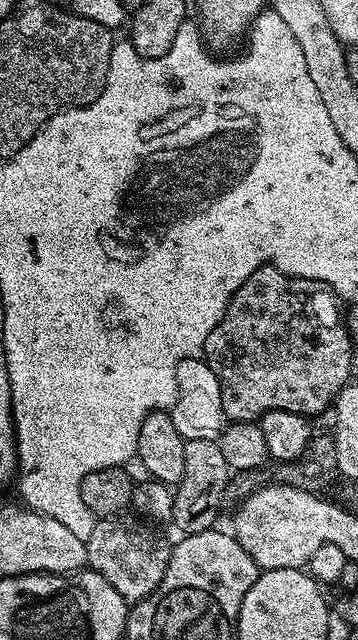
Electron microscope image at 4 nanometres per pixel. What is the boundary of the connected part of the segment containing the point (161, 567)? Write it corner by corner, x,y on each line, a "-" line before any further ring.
102,518
95,523
92,534
86,539
86,563
98,572
123,596
127,605
146,600
157,590
168,568
171,545
157,536
146,524
127,518

